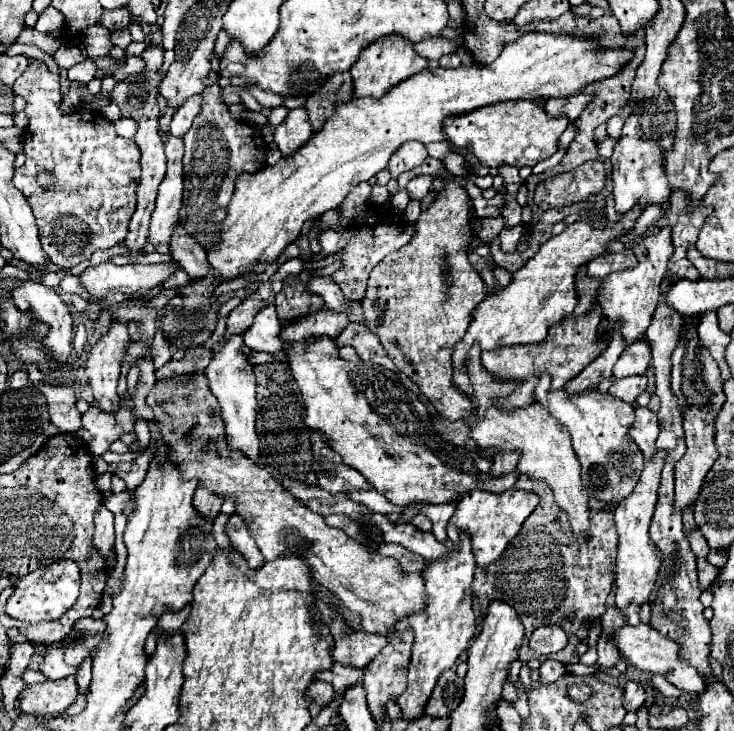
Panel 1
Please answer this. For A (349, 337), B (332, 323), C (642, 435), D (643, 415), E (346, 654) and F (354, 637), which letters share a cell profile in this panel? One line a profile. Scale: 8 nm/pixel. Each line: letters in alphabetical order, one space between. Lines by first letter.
A
B
C D
E F

